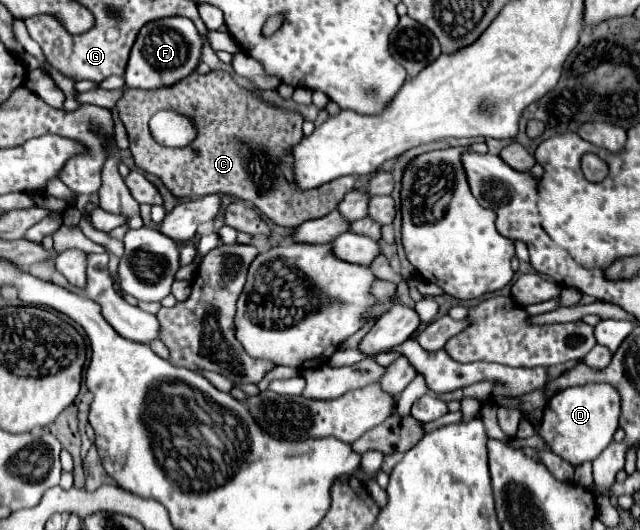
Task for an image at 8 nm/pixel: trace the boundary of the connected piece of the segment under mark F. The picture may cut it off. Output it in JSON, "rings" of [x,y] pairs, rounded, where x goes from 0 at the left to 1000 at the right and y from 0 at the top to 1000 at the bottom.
{"rings":[[[273,30],[273,34],[261,34],[261,38],[233,42],[220,53],[220,60],[208,83],[205,109],[202,109],[198,136],[195,136],[195,162],[236,170],[236,166],[277,158],[280,151],[286,151],[305,136],[305,128],[311,121],[314,91],[317,91],[317,72],[295,34]]]}

